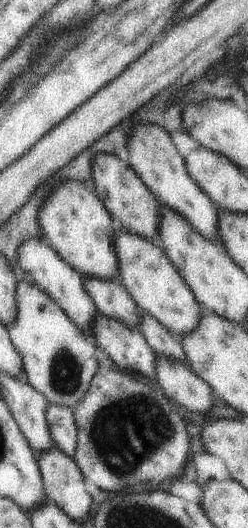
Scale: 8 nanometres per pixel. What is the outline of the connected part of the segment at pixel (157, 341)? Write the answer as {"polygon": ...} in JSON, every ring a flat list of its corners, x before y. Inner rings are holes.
{"polygon":[[144,311,140,326,135,329,140,332,148,342,148,346,153,348,155,352,164,354,170,360,176,360,180,364,187,364,186,352,184,346,180,342,180,337,175,336,156,317,150,316]]}

